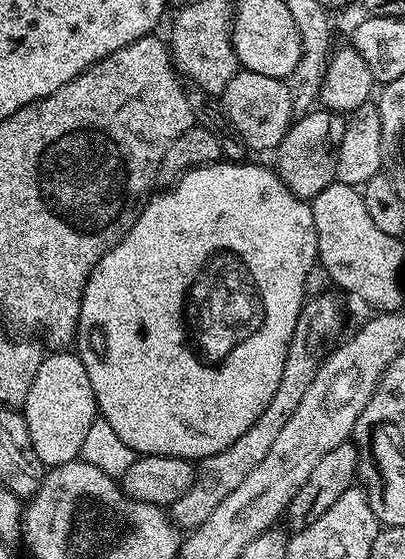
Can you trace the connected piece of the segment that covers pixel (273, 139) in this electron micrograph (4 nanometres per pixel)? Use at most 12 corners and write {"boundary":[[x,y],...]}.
{"boundary":[[237,70],[222,92],[249,152],[275,152],[294,122],[285,80]]}

